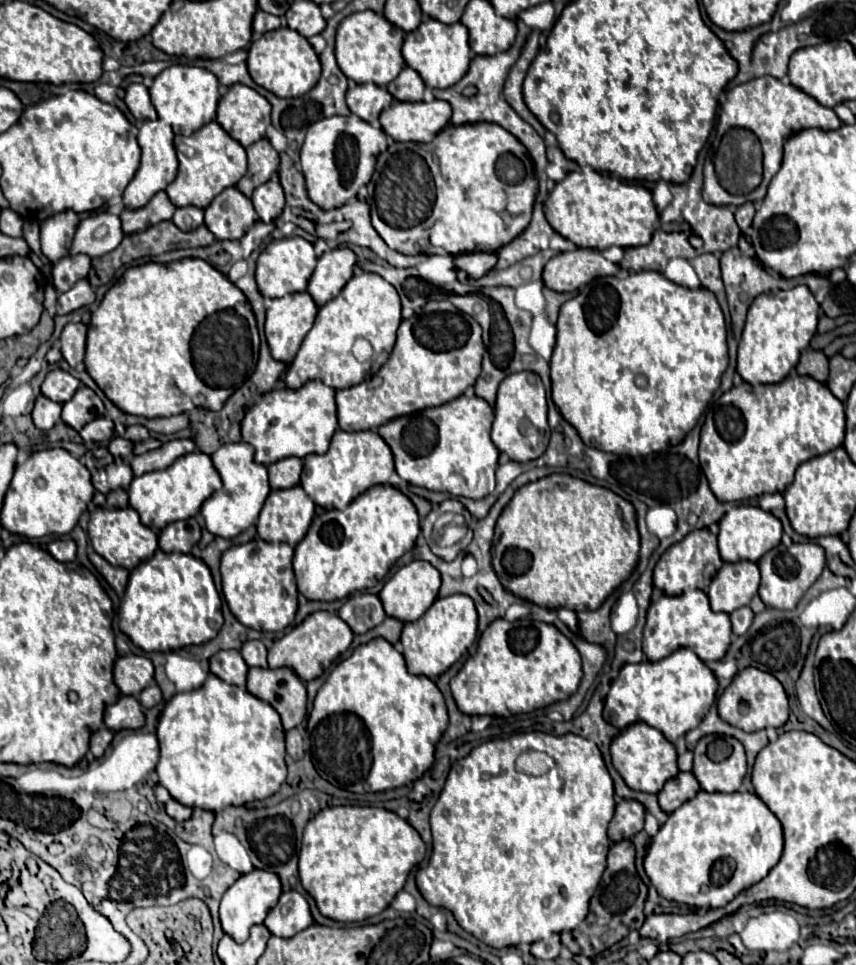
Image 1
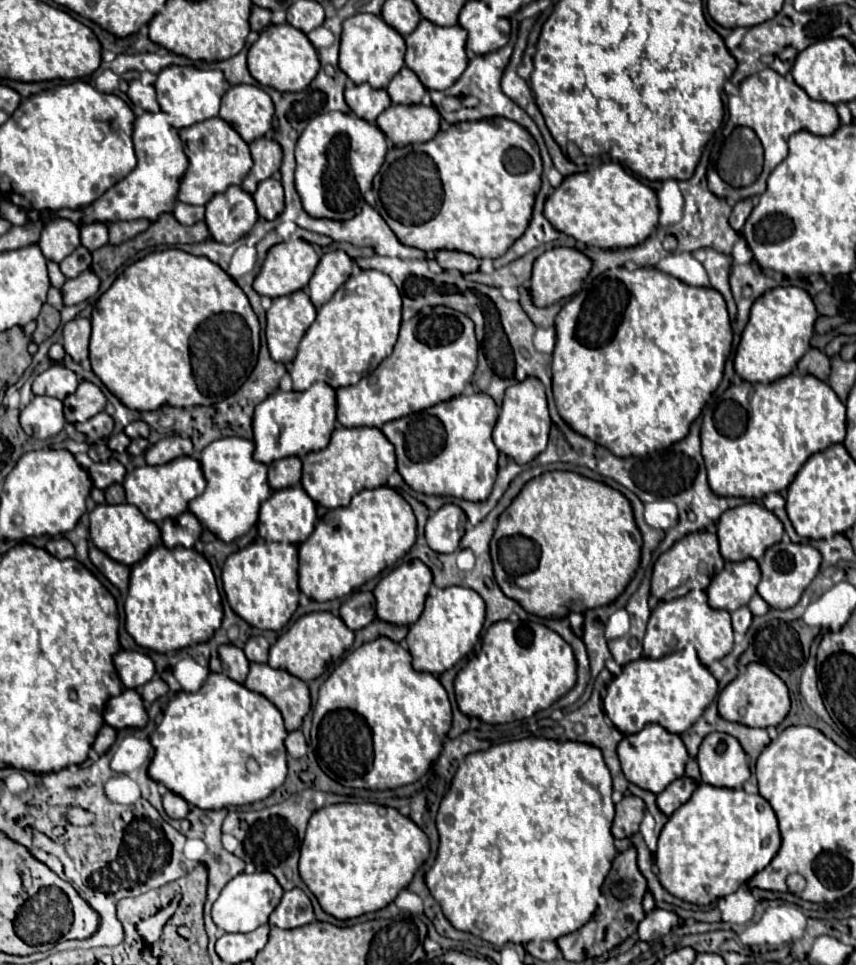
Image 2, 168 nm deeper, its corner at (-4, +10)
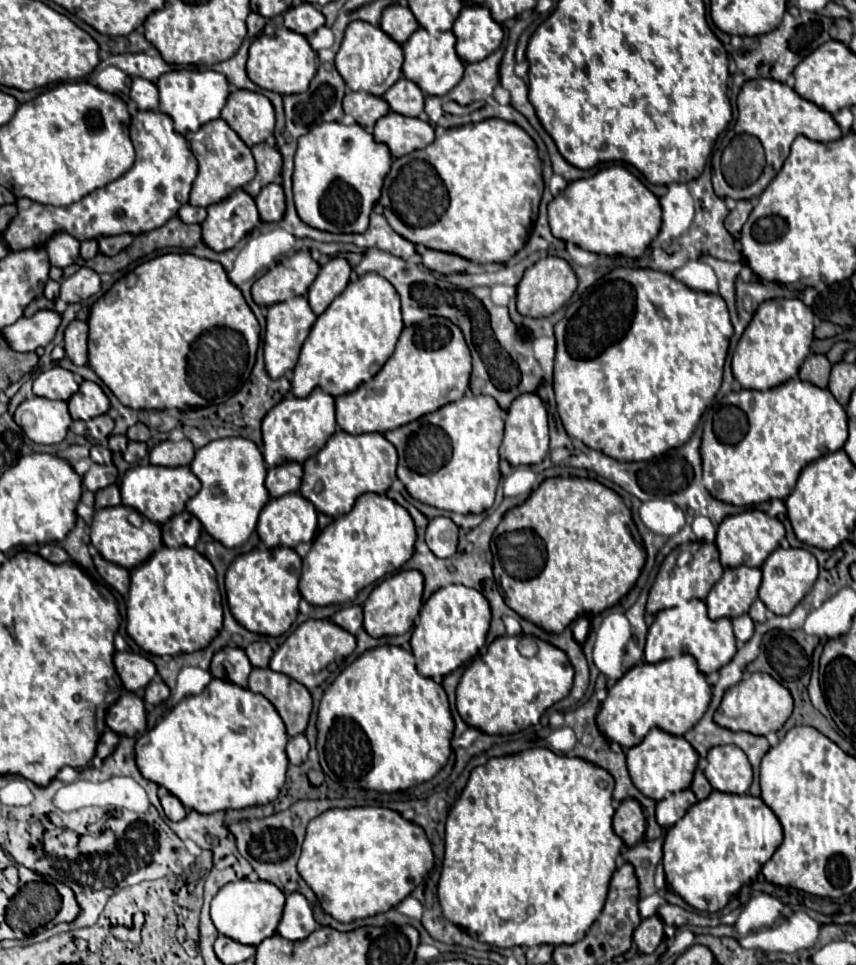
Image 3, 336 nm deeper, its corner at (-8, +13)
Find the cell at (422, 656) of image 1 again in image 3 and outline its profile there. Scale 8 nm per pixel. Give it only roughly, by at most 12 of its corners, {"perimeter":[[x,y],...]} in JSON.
{"perimeter":[[451,584],[421,608],[417,670],[441,678],[479,654],[491,610]]}

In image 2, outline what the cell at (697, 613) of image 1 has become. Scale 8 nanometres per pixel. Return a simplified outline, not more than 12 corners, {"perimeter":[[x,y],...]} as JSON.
{"perimeter":[[705,591],[661,601],[643,639],[659,659],[693,643],[705,667],[733,649],[729,613]]}

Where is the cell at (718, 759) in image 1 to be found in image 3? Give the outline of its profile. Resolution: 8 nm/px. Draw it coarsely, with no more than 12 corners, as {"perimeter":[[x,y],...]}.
{"perimeter":[[715,746],[703,770],[719,792],[745,794],[753,781],[747,754]]}

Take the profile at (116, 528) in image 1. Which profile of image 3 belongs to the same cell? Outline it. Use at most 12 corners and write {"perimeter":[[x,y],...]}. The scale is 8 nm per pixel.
{"perimeter":[[123,504],[97,510],[91,544],[131,570],[161,550],[159,524],[127,522]]}

